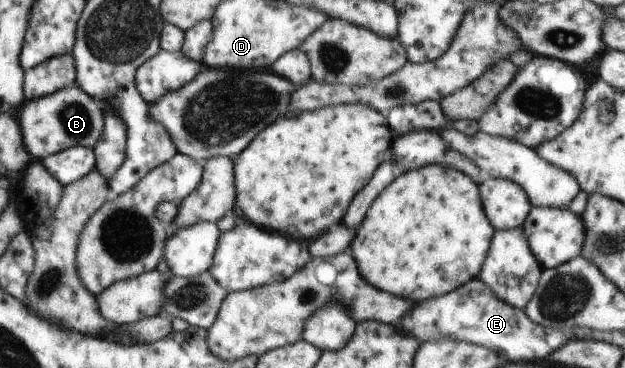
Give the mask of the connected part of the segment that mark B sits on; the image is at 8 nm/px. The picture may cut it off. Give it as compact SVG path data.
M76 84L71 88L58 90L50 96L25 101L18 108L16 118L22 128L20 132L22 132L24 146L30 152L29 156L42 161L48 156L74 146L93 148L104 128L101 104L102 102L88 96Z

